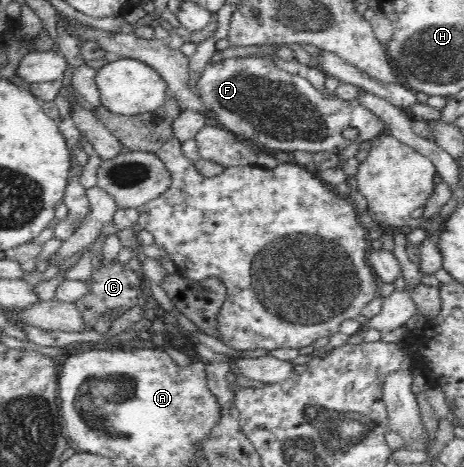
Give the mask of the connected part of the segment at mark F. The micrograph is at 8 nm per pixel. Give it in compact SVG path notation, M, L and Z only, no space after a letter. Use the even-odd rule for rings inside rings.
M235 55L233 59L209 63L197 81L195 92L203 100L205 108L213 112L216 124L231 130L242 140L251 142L257 148L269 148L290 154L294 151L305 151L311 154L323 151L339 155L340 151L351 143L361 144L364 141L371 141L387 131L385 122L377 117L375 112L363 106L357 98L340 99L334 93L330 97L325 97L307 79L279 69L274 59L267 59L267 57L238 57ZM346 127L358 129L358 138L355 141L352 142L343 137L343 130Z

